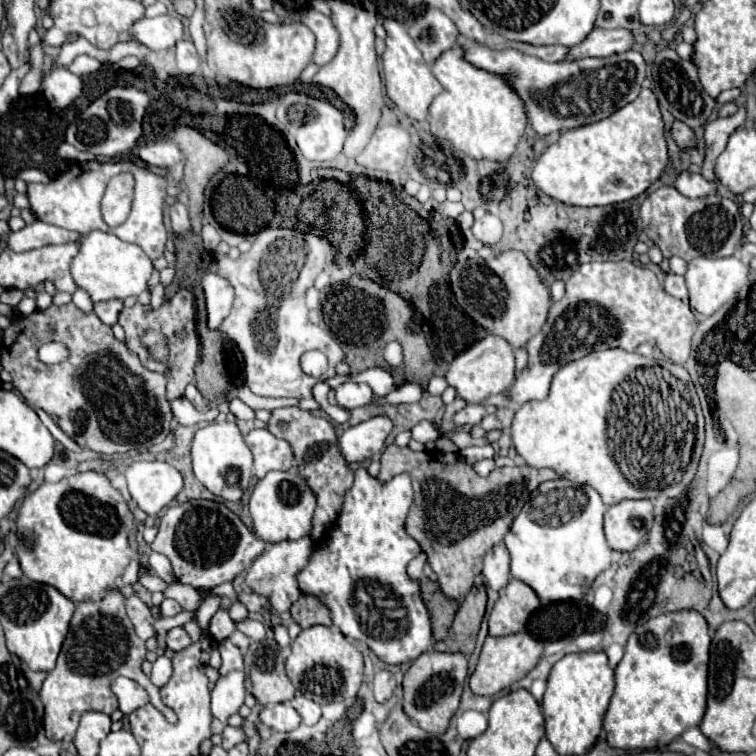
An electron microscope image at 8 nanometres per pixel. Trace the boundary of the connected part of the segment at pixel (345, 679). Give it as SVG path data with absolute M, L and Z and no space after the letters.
M313 625L303 629L291 643L291 655L285 663L287 675L295 689L313 699L353 699L363 679L363 655L345 639L339 629Z

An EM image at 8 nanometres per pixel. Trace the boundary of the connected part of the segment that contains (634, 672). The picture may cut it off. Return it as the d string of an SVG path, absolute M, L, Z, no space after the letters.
M673 611L639 625L625 645L625 655L615 667L615 693L603 719L607 741L615 749L663 749L687 727L699 725L707 707L709 625L699 611Z

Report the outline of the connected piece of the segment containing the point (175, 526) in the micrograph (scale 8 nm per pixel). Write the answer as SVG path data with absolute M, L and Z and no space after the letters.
M197 499L183 505L173 505L161 517L161 527L151 543L151 549L169 557L175 577L181 583L189 583L195 589L207 591L215 585L233 581L245 571L265 549L265 541L259 539L231 509L223 503Z

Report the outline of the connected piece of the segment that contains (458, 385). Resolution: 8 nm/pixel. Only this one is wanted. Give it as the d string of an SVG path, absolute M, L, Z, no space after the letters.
M487 335L479 343L475 343L471 349L459 353L445 375L447 383L457 389L457 395L463 397L467 403L481 403L485 397L503 393L509 389L509 385L515 379L515 353L503 337L491 337Z

